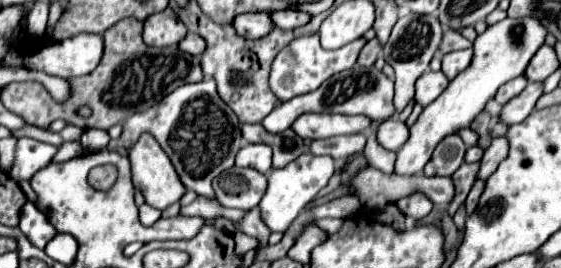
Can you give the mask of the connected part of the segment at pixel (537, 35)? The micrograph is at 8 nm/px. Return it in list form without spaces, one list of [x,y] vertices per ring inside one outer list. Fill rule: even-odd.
[[[505,18],[493,26],[487,26],[487,30],[473,42],[473,60],[467,70],[463,70],[463,74],[457,74],[449,82],[447,90],[435,102],[425,106],[419,120],[411,126],[409,140],[397,152],[395,172],[407,176],[423,172],[423,166],[429,162],[435,146],[445,136],[455,134],[463,128],[471,128],[475,116],[483,112],[485,104],[497,94],[499,86],[525,74],[529,60],[543,46],[545,36],[545,26],[535,18]]]

